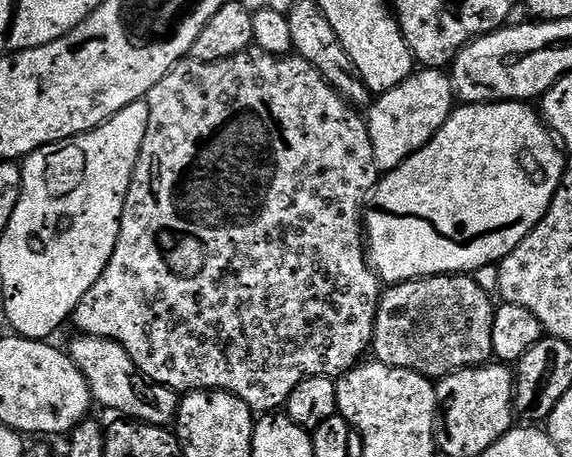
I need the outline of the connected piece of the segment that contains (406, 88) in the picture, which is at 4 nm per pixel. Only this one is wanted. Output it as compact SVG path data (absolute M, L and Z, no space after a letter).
M442 69L415 70L403 83L396 85L396 89L381 92L373 100L369 108L370 115L368 114L372 153L379 172L396 170L404 160L428 145L446 124L455 106L453 78Z

